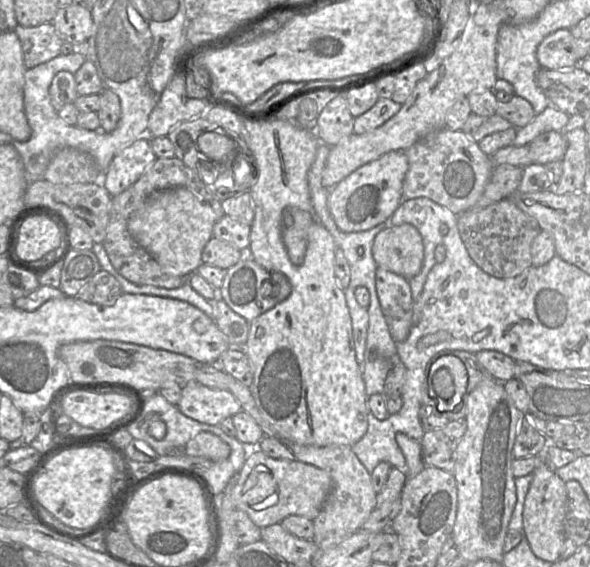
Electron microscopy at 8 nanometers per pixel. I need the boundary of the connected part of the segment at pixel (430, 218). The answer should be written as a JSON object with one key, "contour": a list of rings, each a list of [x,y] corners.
{"contour":[[[420,197],[402,200],[388,222],[394,226],[409,223],[417,228],[422,236],[424,245],[423,265],[418,275],[409,279],[415,302],[421,296],[429,271],[437,263],[435,250],[437,246],[443,244],[441,226],[452,223],[452,226],[458,229],[458,215],[428,198]]]}

